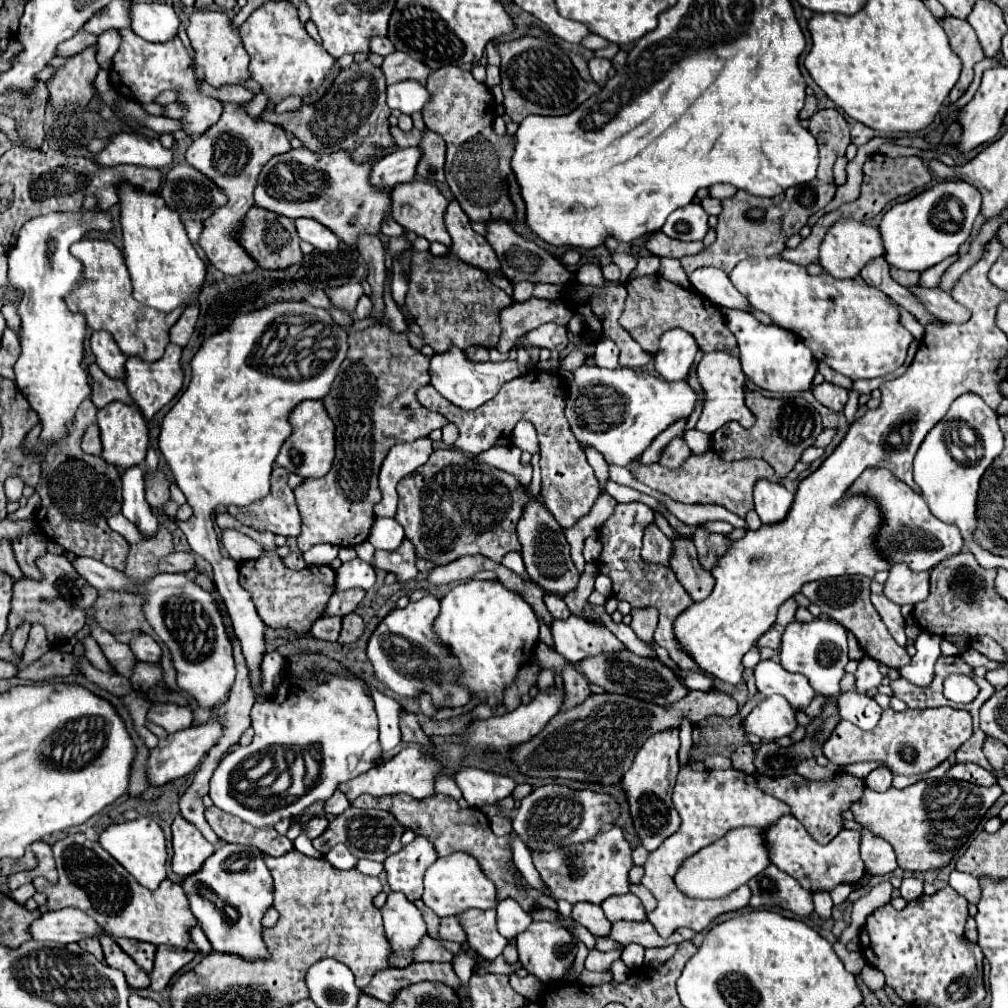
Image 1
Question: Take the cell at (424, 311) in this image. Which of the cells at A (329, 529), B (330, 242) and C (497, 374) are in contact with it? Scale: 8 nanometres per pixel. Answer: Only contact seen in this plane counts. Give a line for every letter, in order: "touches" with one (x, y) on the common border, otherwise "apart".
A: touches (410, 344)
B: apart
C: touches (450, 349)

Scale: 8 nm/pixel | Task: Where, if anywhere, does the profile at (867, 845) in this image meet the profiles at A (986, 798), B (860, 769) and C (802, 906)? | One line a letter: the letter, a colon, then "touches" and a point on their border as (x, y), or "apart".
A: touches (884, 840)
B: apart
C: apart

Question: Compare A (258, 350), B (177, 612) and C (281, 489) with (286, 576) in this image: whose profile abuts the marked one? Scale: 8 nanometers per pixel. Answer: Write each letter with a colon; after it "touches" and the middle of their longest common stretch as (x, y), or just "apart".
A: touches (250, 594)
B: apart
C: touches (250, 526)

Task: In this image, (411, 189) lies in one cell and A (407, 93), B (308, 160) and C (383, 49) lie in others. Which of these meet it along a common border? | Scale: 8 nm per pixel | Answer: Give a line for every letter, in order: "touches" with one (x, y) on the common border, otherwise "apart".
A: apart
B: touches (390, 202)
C: apart

